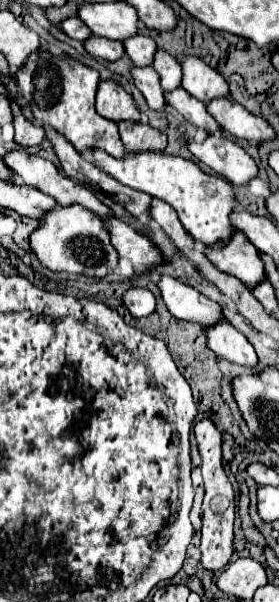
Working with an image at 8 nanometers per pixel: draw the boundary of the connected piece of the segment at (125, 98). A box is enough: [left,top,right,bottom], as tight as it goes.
[97,81,141,121]

